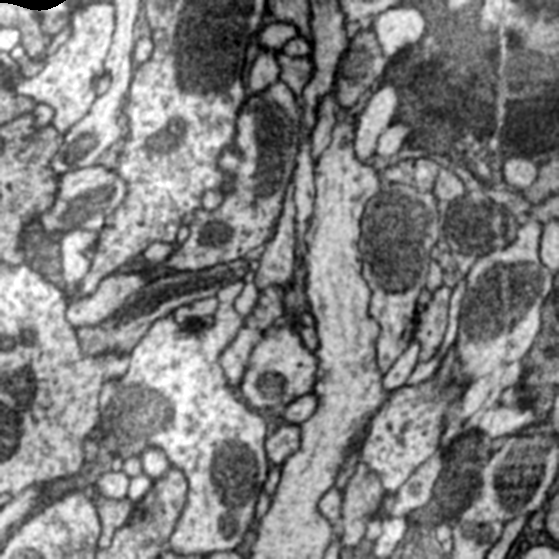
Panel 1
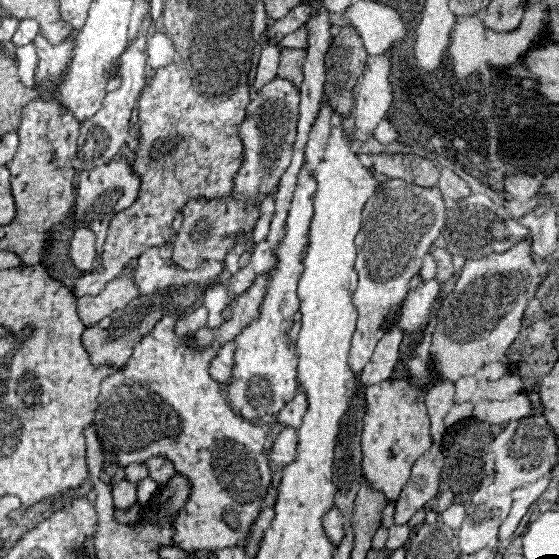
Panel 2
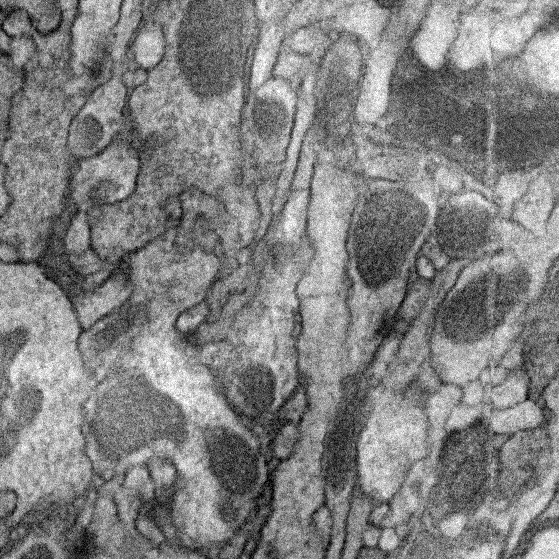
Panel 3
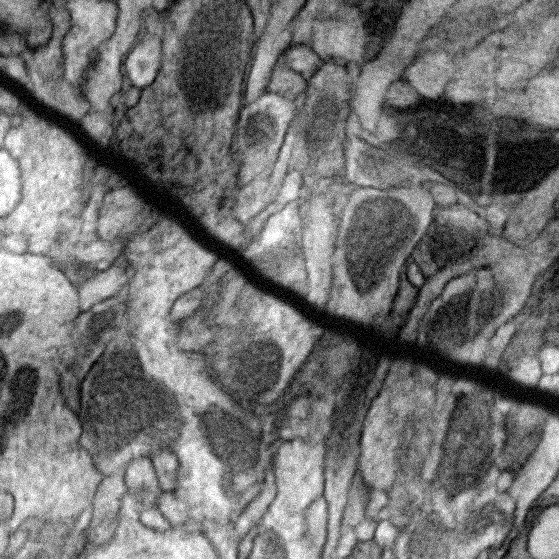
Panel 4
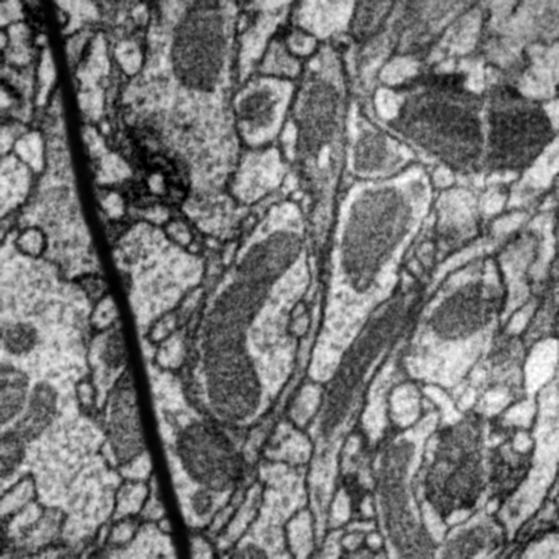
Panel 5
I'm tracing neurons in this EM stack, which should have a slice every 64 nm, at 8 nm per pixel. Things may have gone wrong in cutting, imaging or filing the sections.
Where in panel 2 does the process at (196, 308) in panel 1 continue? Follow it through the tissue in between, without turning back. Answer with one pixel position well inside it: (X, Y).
(187, 324)

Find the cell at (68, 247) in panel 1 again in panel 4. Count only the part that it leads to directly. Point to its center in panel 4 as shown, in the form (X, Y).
(93, 209)

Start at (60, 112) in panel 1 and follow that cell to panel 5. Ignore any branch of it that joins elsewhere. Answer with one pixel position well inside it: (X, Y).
(84, 11)

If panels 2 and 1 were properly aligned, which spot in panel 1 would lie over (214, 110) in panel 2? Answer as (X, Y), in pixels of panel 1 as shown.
(210, 103)

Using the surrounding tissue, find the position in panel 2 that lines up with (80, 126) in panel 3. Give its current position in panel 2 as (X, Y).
(89, 136)

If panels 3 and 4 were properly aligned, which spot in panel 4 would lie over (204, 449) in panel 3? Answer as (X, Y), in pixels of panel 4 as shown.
(204, 434)

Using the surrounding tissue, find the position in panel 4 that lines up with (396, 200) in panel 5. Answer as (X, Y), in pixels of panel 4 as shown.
(397, 207)

